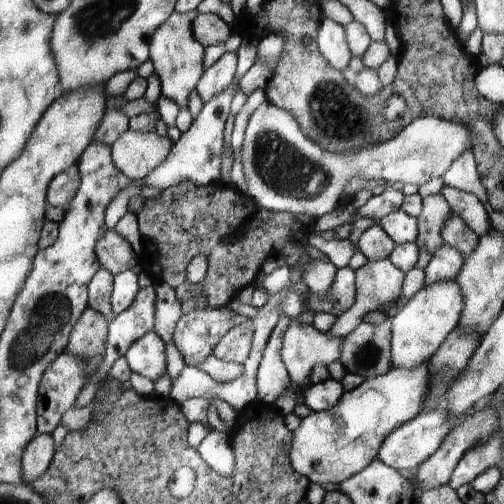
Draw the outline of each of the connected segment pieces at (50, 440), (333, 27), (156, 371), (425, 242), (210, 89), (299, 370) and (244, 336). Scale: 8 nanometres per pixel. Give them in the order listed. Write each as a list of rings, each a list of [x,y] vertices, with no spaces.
[[[39,433],[28,445],[23,460],[25,466],[26,483],[41,479],[43,474],[51,468],[57,453],[55,436],[50,433]]]
[[[326,17],[322,18],[322,26],[319,28],[318,47],[328,64],[341,73],[353,56],[345,37],[345,27]]]
[[[156,331],[137,340],[125,357],[133,372],[139,372],[152,380],[168,374],[167,342]]]
[[[441,192],[423,198],[420,214],[417,216],[418,248],[427,248],[431,253],[443,246],[442,230],[452,216],[452,208]]]
[[[236,49],[228,51],[220,60],[207,67],[207,74],[203,76],[197,88],[205,103],[210,102],[220,92],[228,90],[236,74]]]
[[[294,317],[284,333],[281,359],[288,371],[291,382],[297,385],[299,395],[296,406],[304,404],[305,391],[309,387],[311,370],[316,365],[328,366],[331,362],[338,361],[345,337],[339,337],[332,333],[321,333],[311,326],[302,326],[298,318]]]
[[[249,318],[247,323],[236,325],[221,340],[216,347],[215,356],[224,360],[243,361],[248,358],[253,337],[253,321]]]

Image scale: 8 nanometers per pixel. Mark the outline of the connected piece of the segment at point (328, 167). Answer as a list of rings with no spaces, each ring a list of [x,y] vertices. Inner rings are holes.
[[[265,100],[249,118],[240,156],[247,180],[246,196],[258,208],[282,215],[307,214],[317,219],[337,208],[348,184],[356,177],[387,185],[403,182],[420,186],[446,174],[451,164],[469,149],[477,150],[467,126],[424,116],[404,127],[400,136],[392,140],[358,151],[331,153],[314,142],[286,109]]]

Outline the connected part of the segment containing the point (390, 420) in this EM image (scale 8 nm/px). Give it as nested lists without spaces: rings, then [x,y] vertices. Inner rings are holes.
[[[428,361],[411,369],[393,366],[383,375],[364,379],[354,390],[345,392],[336,406],[325,411],[312,411],[309,416],[302,418],[300,426],[294,432],[290,452],[291,465],[296,472],[307,476],[309,481],[323,487],[340,484],[343,480],[363,471],[378,458],[380,447],[392,431],[415,419],[420,413],[428,411],[425,409],[431,402],[432,380],[433,368]]]

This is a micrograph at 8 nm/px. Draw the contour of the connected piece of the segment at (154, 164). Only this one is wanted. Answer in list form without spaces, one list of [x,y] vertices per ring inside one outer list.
[[[128,129],[112,146],[112,160],[133,181],[144,180],[164,164],[175,144],[157,131]]]

